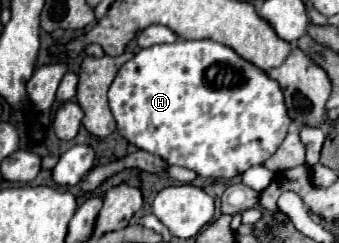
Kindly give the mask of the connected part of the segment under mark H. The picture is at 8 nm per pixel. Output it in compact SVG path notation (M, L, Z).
M177 40L143 48L117 72L109 88L109 108L119 134L137 148L161 156L169 164L187 166L205 178L219 180L263 164L279 148L291 124L279 84L231 48L213 40Z

